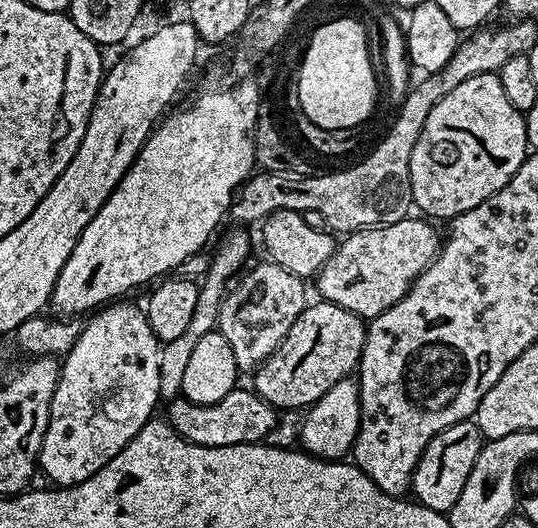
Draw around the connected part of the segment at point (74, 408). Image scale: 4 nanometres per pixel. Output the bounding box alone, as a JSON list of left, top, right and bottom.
[37,303,161,487]

